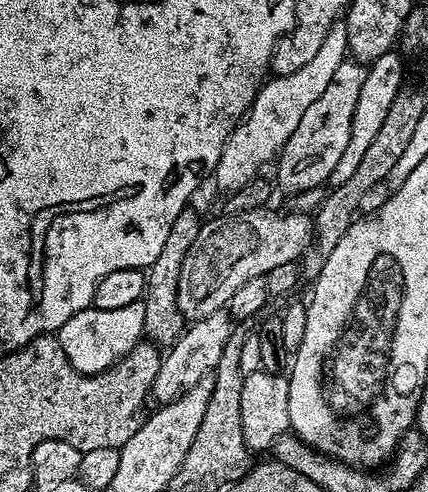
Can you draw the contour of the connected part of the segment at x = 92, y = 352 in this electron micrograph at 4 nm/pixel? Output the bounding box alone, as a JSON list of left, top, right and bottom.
[56,301,145,374]

